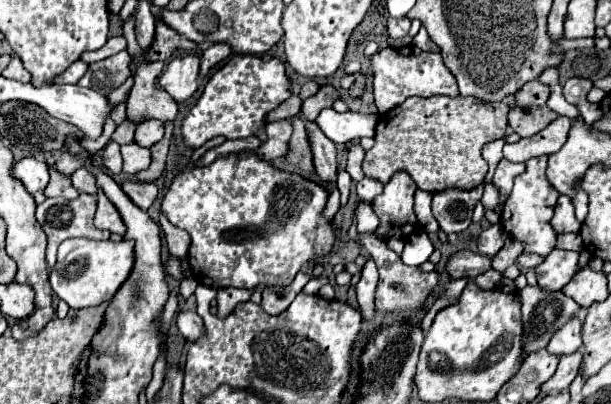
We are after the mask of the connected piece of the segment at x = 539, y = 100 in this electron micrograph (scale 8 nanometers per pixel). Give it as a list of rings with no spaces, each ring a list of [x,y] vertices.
[[[536,79],[516,93],[516,109],[508,113],[508,123],[520,137],[532,137],[556,119],[556,113],[546,107],[548,95],[550,89]]]

